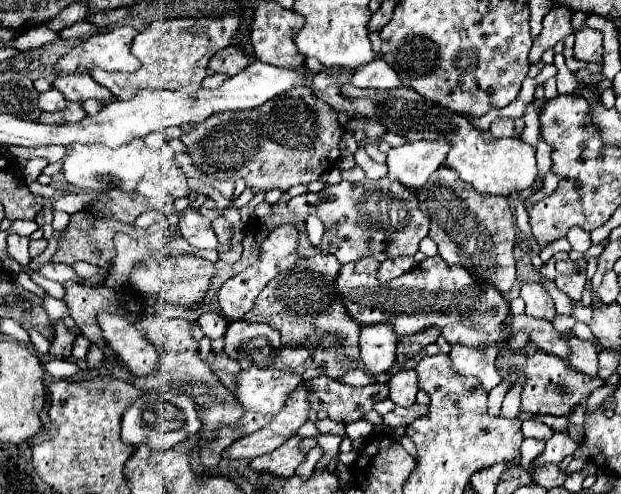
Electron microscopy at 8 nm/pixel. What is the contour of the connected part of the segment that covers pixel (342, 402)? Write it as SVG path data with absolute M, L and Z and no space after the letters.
M327 376L311 378L305 382L311 386L311 408L317 412L325 408L329 418L341 424L357 422L365 412L373 408L377 400L385 400L389 396L387 384L353 388Z

